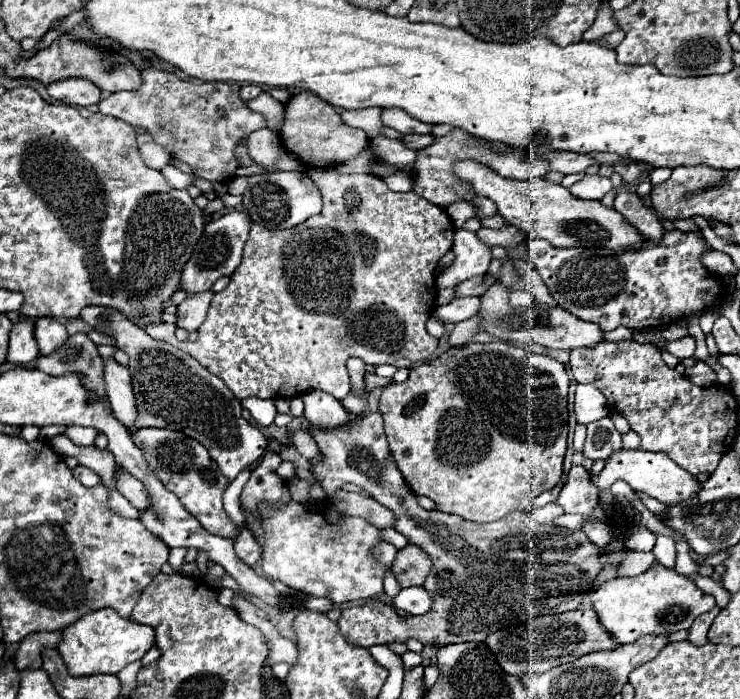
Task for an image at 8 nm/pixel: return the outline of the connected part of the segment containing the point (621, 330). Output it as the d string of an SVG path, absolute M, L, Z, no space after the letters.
M617 327L617 329L613 329L613 331L609 331L609 333L603 333L603 339L609 339L609 341L625 341L625 339L631 339L631 335L633 335L633 331L631 329L625 329L625 327Z

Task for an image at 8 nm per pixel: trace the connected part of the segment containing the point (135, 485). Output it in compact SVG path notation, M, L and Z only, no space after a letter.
M119 471L117 477L117 489L119 493L137 509L149 509L149 491L141 481L137 481L133 475Z

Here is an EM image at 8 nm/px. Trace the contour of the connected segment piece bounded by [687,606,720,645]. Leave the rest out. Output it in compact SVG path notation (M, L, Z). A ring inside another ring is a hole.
M715 606L709 613L705 615L699 615L693 625L689 627L689 635L687 635L687 641L693 643L693 645L705 645L707 643L707 629L709 629L709 623L717 617L717 613L720 612L720 608Z

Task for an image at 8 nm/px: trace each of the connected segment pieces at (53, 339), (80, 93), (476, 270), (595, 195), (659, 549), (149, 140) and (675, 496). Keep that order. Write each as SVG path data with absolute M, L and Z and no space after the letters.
M53 317L35 319L35 339L37 339L39 351L43 355L53 353L65 341L65 337L69 337L69 335L57 319L53 319Z
M65 79L47 87L49 95L55 101L75 105L75 107L93 107L101 101L101 89L89 79Z
M467 229L455 231L455 263L437 277L437 287L451 287L459 285L475 275L483 275L489 269L489 263L493 261L491 247L485 245L477 233L471 233Z
M585 175L581 181L573 183L569 191L579 199L601 199L605 193L609 193L609 179L601 175Z
M657 536L657 543L655 543L653 553L655 553L655 557L661 565L665 565L665 567L675 565L675 541L671 537Z
M141 133L137 141L145 165L153 169L163 169L169 163L169 153L165 153L165 149L161 149L161 145L157 145L153 137L149 137L149 133Z
M623 449L623 451L613 453L613 457L605 463L605 469L599 475L591 475L591 481L599 489L611 487L617 479L623 479L625 483L631 485L631 489L643 491L643 493L655 497L657 501L665 503L667 507L677 505L681 501L687 501L687 499L695 497L701 491L701 483L697 481L697 477L691 475L689 471L681 469L669 455L649 453L649 451L641 451L641 449L631 449L631 451Z

